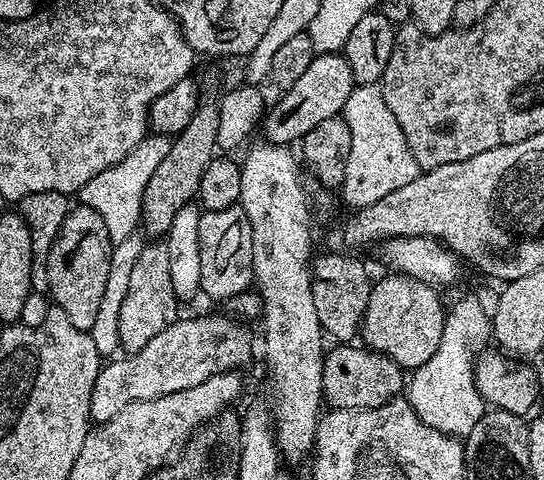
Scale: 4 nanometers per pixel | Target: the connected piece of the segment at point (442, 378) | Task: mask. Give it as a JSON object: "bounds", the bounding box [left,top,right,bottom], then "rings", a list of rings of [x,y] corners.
{"bounds":[406,293,492,436],"rings":[[[475,293],[460,298],[456,303],[451,303],[450,309],[444,317],[444,335],[440,341],[438,352],[426,360],[426,364],[419,366],[417,370],[411,371],[410,381],[406,386],[406,397],[411,402],[416,415],[430,428],[441,430],[449,436],[466,436],[478,424],[483,416],[486,403],[476,387],[476,368],[474,365],[474,353],[468,346],[480,346],[484,341],[492,338],[492,320],[489,311],[482,308],[479,297]]]}

